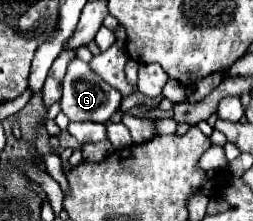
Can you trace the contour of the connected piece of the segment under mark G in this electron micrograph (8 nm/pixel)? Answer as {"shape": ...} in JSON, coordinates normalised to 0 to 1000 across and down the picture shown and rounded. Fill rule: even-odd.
{"shape":[[[308,258],[277,276],[253,367],[245,367],[253,421],[237,448],[237,493],[253,502],[253,520],[277,548],[427,548],[443,511],[458,511],[474,493],[474,457],[482,430],[466,430],[466,412],[451,412],[419,367],[403,367],[340,276],[316,276]]]}

